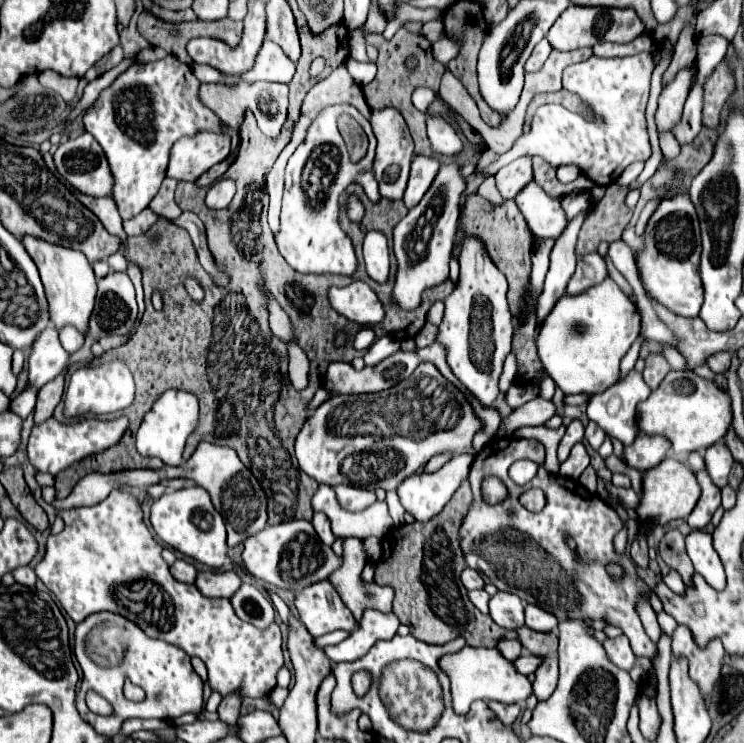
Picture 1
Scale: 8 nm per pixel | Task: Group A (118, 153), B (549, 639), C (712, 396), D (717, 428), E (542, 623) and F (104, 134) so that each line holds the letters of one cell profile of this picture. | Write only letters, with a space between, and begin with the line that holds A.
A F
B
C D
E

